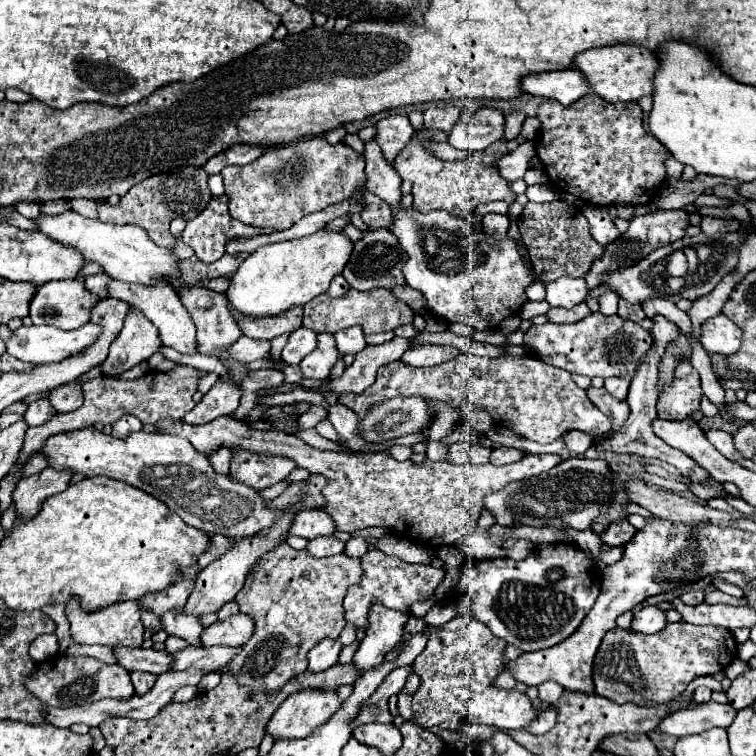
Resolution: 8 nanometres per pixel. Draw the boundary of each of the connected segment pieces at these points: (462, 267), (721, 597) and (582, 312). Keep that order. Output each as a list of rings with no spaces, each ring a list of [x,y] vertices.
[[[375,141],[365,145],[365,163],[365,189],[379,195],[391,207],[393,223],[389,229],[409,255],[409,261],[403,267],[405,281],[425,295],[431,315],[449,323],[461,321],[477,331],[485,331],[499,327],[503,319],[519,313],[521,305],[527,301],[525,289],[535,281],[527,247],[521,241],[511,237],[487,241],[485,231],[479,231],[469,221],[443,209],[429,211],[429,215],[415,211],[413,207],[403,209],[399,205],[401,179],[395,169],[385,163]]]
[[[713,591],[713,593],[709,593],[709,595],[705,597],[705,601],[707,601],[707,603],[731,603],[731,605],[745,605],[745,603],[747,603],[745,597],[737,599],[737,597],[725,595],[725,593],[721,593],[721,591]]]
[[[579,303],[577,307],[571,307],[571,309],[563,309],[563,307],[551,307],[547,311],[547,317],[551,323],[575,323],[583,317],[589,315],[589,307],[587,303]]]

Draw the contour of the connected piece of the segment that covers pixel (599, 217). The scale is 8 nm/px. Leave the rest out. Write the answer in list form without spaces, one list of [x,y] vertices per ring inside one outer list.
[[[587,205],[583,209],[583,215],[589,221],[591,227],[591,235],[597,243],[607,245],[611,243],[615,237],[619,237],[619,229],[615,227],[613,219],[607,213],[607,207],[597,207],[597,205]]]

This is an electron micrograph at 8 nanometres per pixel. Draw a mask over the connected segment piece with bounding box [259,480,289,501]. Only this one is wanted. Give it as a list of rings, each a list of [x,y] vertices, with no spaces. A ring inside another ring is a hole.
[[[284,480],[281,481],[272,487],[266,488],[264,490],[261,490],[259,494],[263,499],[267,499],[267,501],[272,501],[273,499],[277,498],[283,491],[286,490],[286,488],[289,486],[289,483]]]

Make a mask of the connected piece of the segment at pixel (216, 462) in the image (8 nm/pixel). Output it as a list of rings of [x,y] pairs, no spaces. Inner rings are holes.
[[[223,447],[223,451],[217,451],[215,455],[209,457],[209,461],[211,461],[211,465],[215,467],[217,473],[229,473],[229,463],[231,463],[231,459],[233,459],[233,455],[231,455],[231,451],[227,451],[225,447]]]

